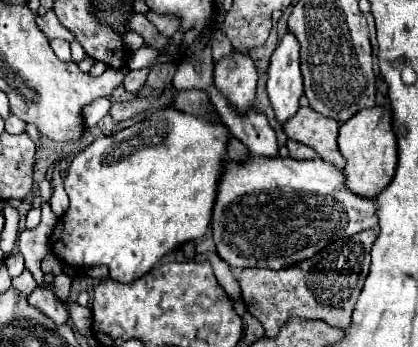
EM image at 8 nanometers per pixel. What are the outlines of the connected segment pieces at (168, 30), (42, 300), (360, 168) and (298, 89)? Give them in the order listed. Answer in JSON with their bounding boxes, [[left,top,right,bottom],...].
[[148,11,180,37],[28,287,68,325],[338,105,398,199],[268,33,302,125]]

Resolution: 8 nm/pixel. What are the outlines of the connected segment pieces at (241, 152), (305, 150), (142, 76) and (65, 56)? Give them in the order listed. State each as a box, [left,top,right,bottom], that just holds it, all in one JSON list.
[[228,137,248,161],[288,139,318,159],[124,67,150,93],[50,39,72,61]]

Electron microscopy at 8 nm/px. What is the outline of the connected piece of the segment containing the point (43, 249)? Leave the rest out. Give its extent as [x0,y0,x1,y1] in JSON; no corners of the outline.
[18,181,58,286]

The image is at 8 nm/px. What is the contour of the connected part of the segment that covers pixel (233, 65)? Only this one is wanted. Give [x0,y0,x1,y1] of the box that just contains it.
[214,51,256,113]

